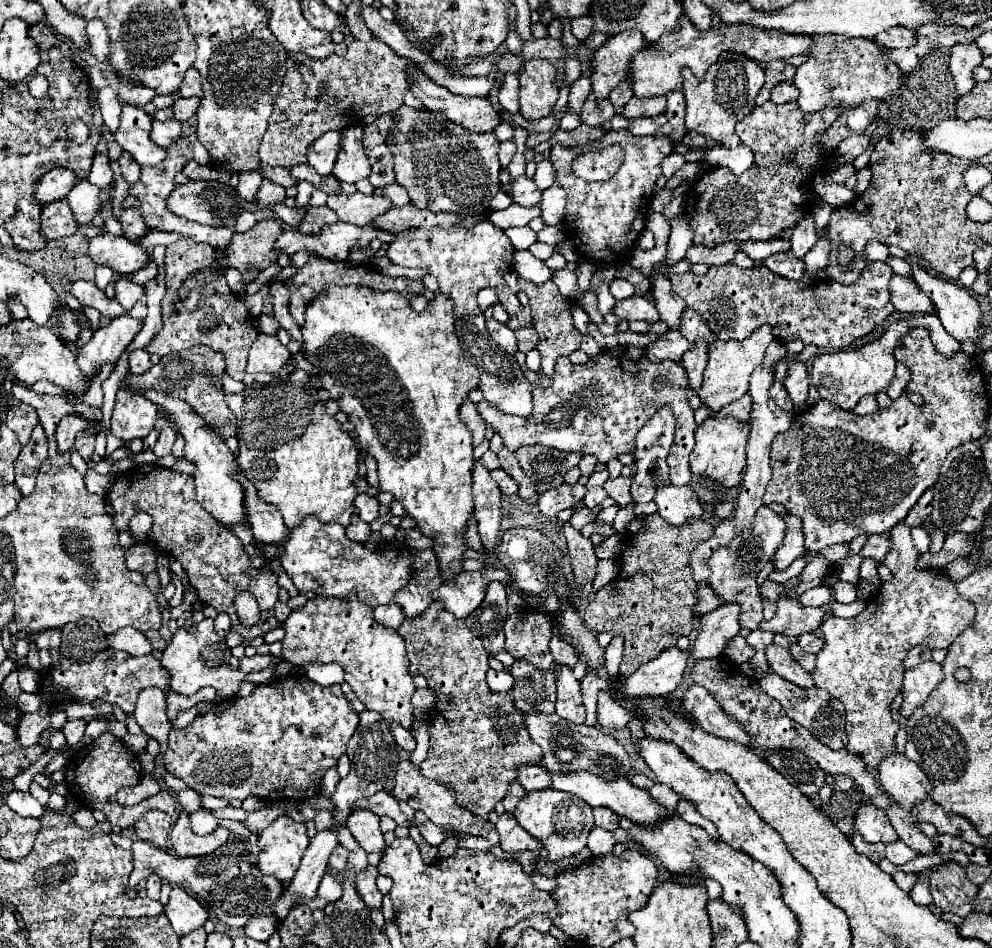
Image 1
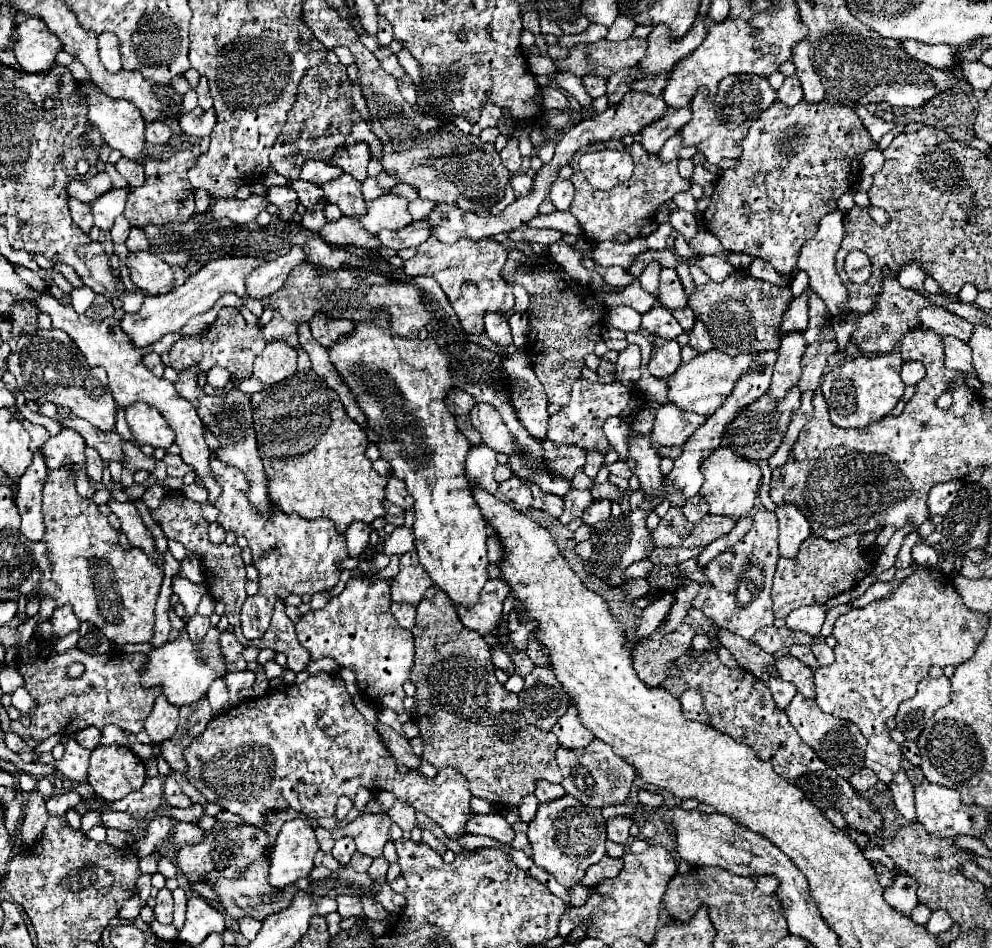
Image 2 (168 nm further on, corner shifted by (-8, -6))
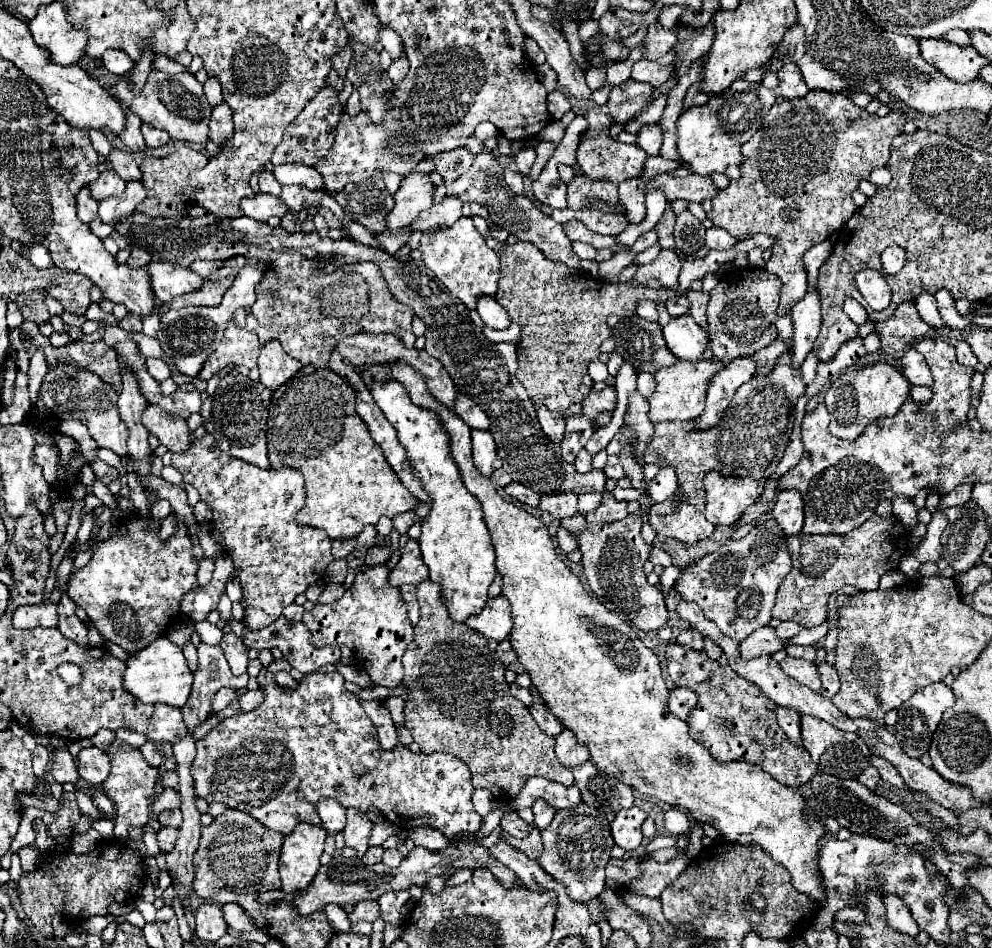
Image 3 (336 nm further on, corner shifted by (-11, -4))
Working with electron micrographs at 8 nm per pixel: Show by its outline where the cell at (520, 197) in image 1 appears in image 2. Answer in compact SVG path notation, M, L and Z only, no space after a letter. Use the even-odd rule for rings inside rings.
M512 175L512 177L510 177L510 187L514 189L514 195L516 195L516 197L530 195L532 177L528 177L528 175Z

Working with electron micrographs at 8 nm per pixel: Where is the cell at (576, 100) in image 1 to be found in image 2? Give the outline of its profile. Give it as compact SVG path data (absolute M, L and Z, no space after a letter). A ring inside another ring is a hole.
M586 75L582 81L584 81L584 87L586 87L586 91L590 93L592 99L602 97L606 93L606 79L594 77L594 75Z

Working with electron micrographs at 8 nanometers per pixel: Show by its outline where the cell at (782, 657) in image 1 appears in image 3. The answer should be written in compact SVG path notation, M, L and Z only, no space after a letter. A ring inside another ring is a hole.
M785 657L779 665L785 671L785 675L789 675L795 681L807 685L811 691L821 693L821 679L817 675L817 665L815 663L805 661L805 659L797 659L797 657Z

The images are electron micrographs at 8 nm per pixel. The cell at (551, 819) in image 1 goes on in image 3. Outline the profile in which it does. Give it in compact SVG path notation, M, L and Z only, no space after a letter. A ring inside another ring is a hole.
M579 803L573 809L559 809L551 821L549 827L541 831L545 851L539 857L539 865L557 881L561 881L567 887L567 893L573 901L585 903L605 889L605 863L611 859L611 827L599 809L587 807L585 803Z

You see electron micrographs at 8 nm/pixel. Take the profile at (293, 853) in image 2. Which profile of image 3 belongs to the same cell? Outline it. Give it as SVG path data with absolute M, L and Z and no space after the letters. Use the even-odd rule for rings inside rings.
M297 823L295 829L289 835L285 835L281 855L279 855L281 891L285 891L285 893L301 891L313 881L315 873L319 871L319 857L323 853L325 837L327 837L327 831L323 827L315 827L315 825L309 825L309 823Z

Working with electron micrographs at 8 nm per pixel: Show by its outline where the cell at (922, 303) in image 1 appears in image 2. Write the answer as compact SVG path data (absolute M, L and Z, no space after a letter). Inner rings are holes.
M934 307L932 309L922 309L920 311L920 319L922 319L922 325L926 329L932 329L932 331L936 331L942 337L944 335L958 337L964 343L968 343L972 333L974 333L974 327L966 319L950 313L944 307L942 309L934 309Z

